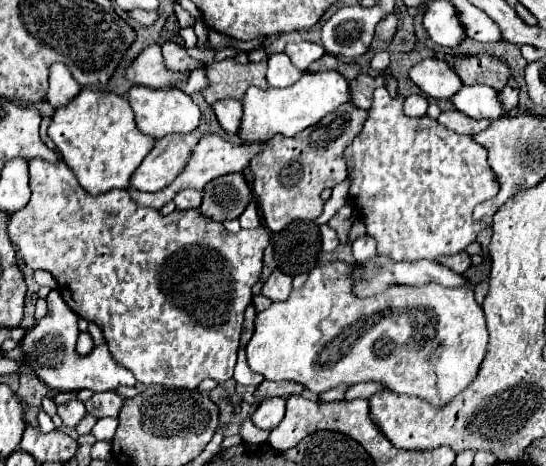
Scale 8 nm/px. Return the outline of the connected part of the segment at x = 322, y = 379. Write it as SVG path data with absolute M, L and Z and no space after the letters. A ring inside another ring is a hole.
M341 260L317 264L309 272L307 282L299 290L293 290L287 300L273 302L267 310L259 312L257 318L255 318L253 338L247 344L247 348L245 348L249 368L253 372L265 376L265 380L291 380L291 382L303 384L307 390L311 390L315 394L327 392L327 390L337 388L341 384L351 388L351 386L361 384L361 382L379 382L379 384L383 384L385 390L391 390L395 394L423 398L431 406L445 406L447 402L453 402L453 398L457 394L461 394L461 390L465 390L475 380L475 376L479 372L479 366L481 366L481 362L485 358L485 352L487 352L489 334L487 334L485 314L483 314L483 308L473 298L473 288L469 288L469 286L465 286L465 288L445 288L445 286L429 282L427 286L389 286L383 294L375 294L371 298L355 298L355 292L351 290L351 270L355 270L355 264L341 262Z

